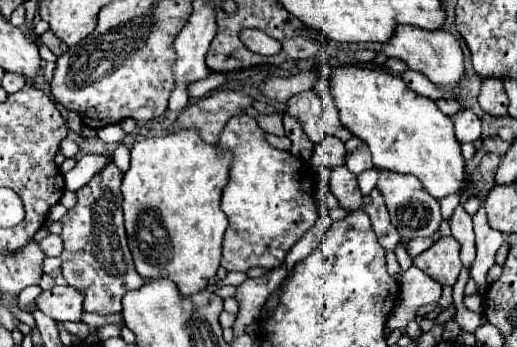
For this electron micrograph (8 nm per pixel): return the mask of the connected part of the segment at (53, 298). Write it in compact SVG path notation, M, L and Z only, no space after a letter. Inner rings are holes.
M70 285L52 287L36 297L38 309L54 321L80 321L82 301L82 293Z

